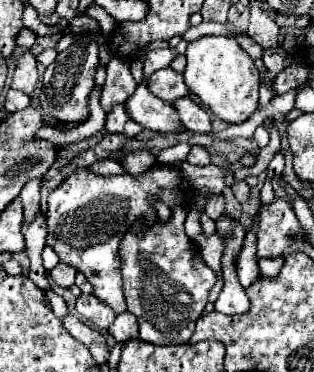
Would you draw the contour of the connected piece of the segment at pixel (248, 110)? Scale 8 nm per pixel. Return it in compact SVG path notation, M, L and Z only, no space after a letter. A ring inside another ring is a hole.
M200 37L186 49L184 81L200 101L222 121L238 125L244 123L258 109L260 77L250 55L228 37Z

